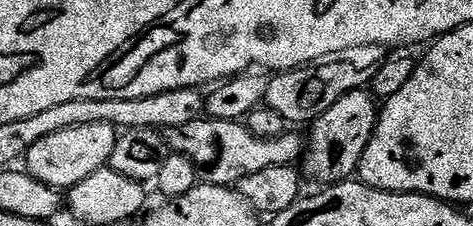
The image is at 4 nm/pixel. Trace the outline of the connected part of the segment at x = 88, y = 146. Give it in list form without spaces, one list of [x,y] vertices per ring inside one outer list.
[[[97,123],[96,125],[80,125],[76,129],[64,129],[60,133],[52,133],[52,137],[44,137],[44,141],[36,141],[32,149],[24,157],[24,170],[36,181],[59,189],[69,189],[80,185],[92,173],[109,164],[112,153],[118,144],[119,132],[112,125]]]

